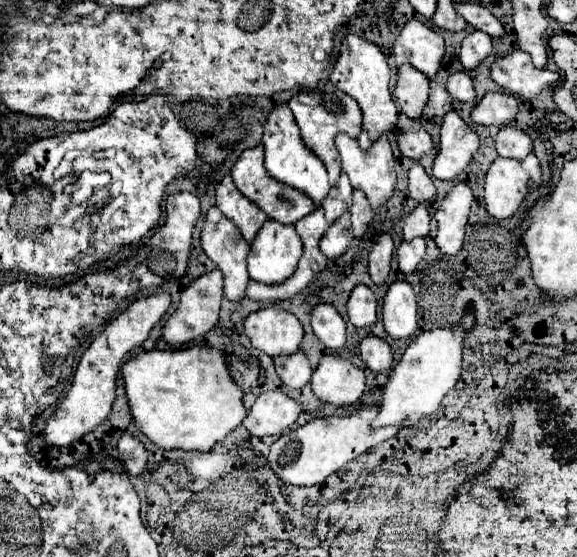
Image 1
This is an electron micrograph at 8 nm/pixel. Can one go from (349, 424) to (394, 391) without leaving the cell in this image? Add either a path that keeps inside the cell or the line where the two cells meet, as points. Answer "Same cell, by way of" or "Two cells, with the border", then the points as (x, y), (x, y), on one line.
Two cells, with the border (381, 402), (380, 413), (375, 417), (372, 426), (378, 429), (400, 424), (401, 427)

